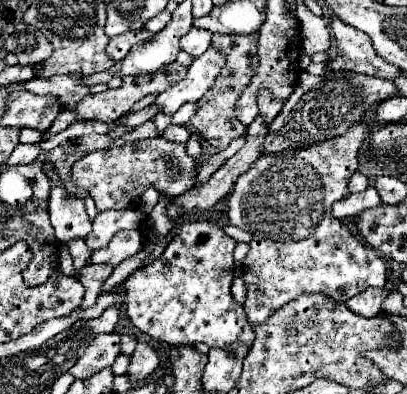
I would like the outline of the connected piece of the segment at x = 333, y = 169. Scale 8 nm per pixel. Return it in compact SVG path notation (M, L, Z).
M357 122L343 136L319 142L305 150L279 152L271 156L261 156L233 186L229 196L229 222L241 230L251 230L253 240L249 242L249 252L241 264L243 280L247 286L247 300L243 304L249 324L263 324L273 310L279 310L291 300L319 292L333 300L345 302L347 298L363 292L369 286L385 286L387 268L381 256L369 244L361 244L355 234L355 224L347 220L337 220L331 216L331 206L337 200L347 198L351 192L347 188L349 178L357 170L357 152L363 140L369 136L369 126Z

